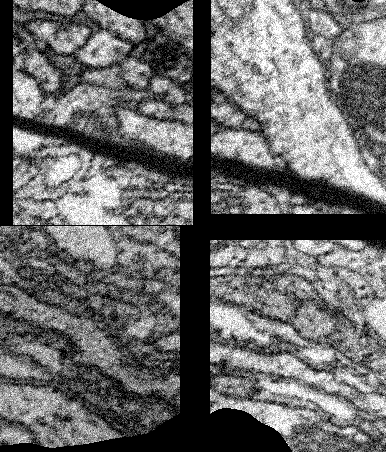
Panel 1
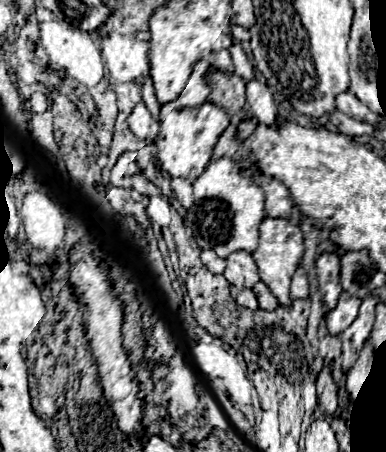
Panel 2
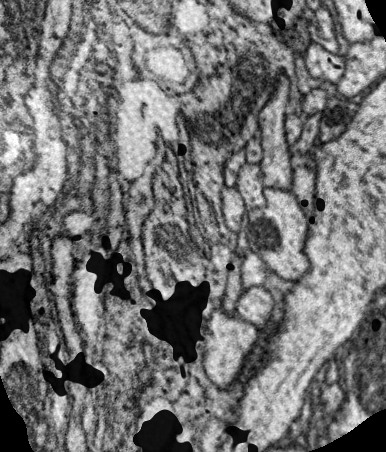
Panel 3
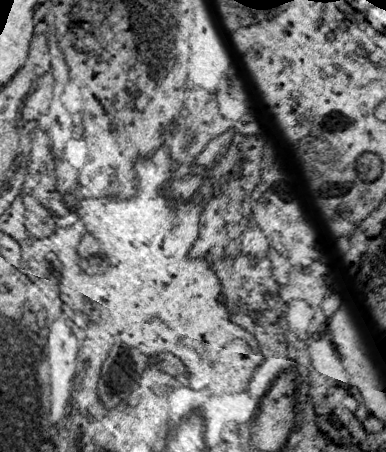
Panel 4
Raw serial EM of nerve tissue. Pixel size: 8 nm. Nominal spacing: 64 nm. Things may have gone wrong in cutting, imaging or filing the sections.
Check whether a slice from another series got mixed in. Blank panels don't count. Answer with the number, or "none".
4

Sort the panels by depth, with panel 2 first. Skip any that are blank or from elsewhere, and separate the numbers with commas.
2, 1, 3

